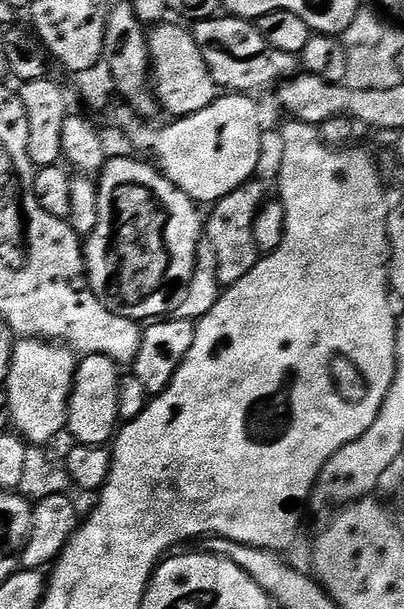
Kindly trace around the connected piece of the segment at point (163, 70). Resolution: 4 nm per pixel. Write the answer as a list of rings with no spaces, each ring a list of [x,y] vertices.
[[[165,22],[153,27],[148,38],[148,57],[152,60],[150,80],[154,85],[154,95],[159,107],[161,109],[164,107],[169,112],[169,117],[179,118],[198,114],[198,110],[206,110],[206,106],[210,106],[218,99],[218,89],[206,66],[206,58],[202,58],[202,50],[198,50],[198,42],[183,23]]]

